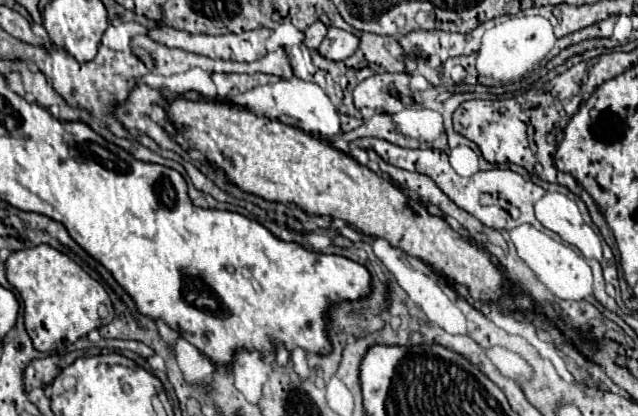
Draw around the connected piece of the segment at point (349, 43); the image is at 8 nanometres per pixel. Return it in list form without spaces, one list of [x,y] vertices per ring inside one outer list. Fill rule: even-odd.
[[[330,27],[324,41],[318,47],[318,53],[330,61],[342,61],[354,55],[356,49],[358,49],[358,39],[352,33]]]

